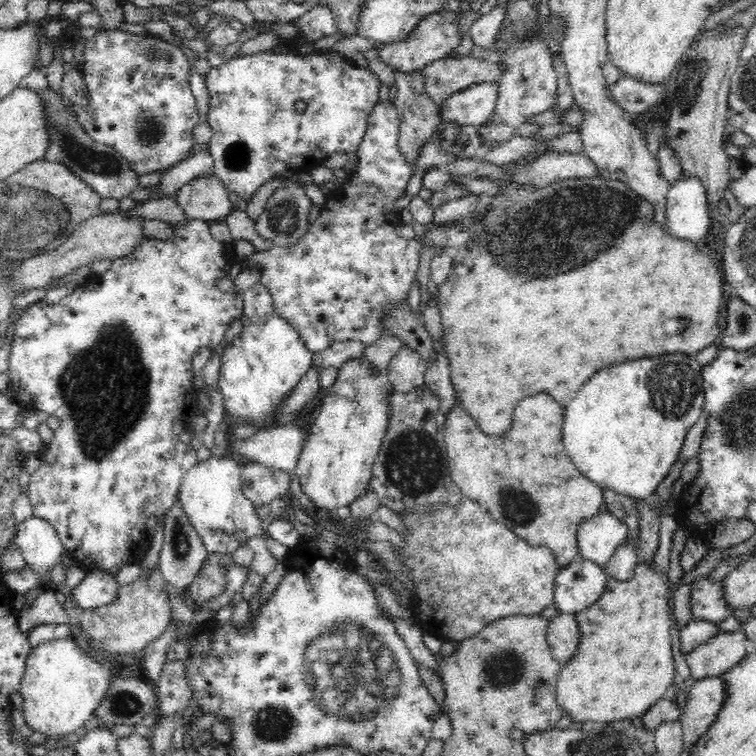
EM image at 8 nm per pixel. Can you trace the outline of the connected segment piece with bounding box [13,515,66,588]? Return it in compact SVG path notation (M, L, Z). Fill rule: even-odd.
M32 515L17 524L13 542L22 551L27 566L38 574L41 586L51 587L50 572L66 552L56 529L43 518Z

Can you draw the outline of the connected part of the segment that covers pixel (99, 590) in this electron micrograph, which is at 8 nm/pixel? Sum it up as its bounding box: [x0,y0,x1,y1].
[66,568,118,615]

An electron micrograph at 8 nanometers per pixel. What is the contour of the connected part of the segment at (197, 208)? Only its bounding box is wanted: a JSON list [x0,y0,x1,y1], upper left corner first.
[175,175,233,222]

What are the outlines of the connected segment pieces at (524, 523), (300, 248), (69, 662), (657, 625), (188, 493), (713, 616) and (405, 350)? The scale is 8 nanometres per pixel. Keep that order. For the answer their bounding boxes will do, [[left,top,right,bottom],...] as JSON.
[[444,394,604,568],[244,101,422,353],[19,635,111,741],[556,561,675,724],[178,453,263,555],[691,576,733,622],[387,345,429,393]]

